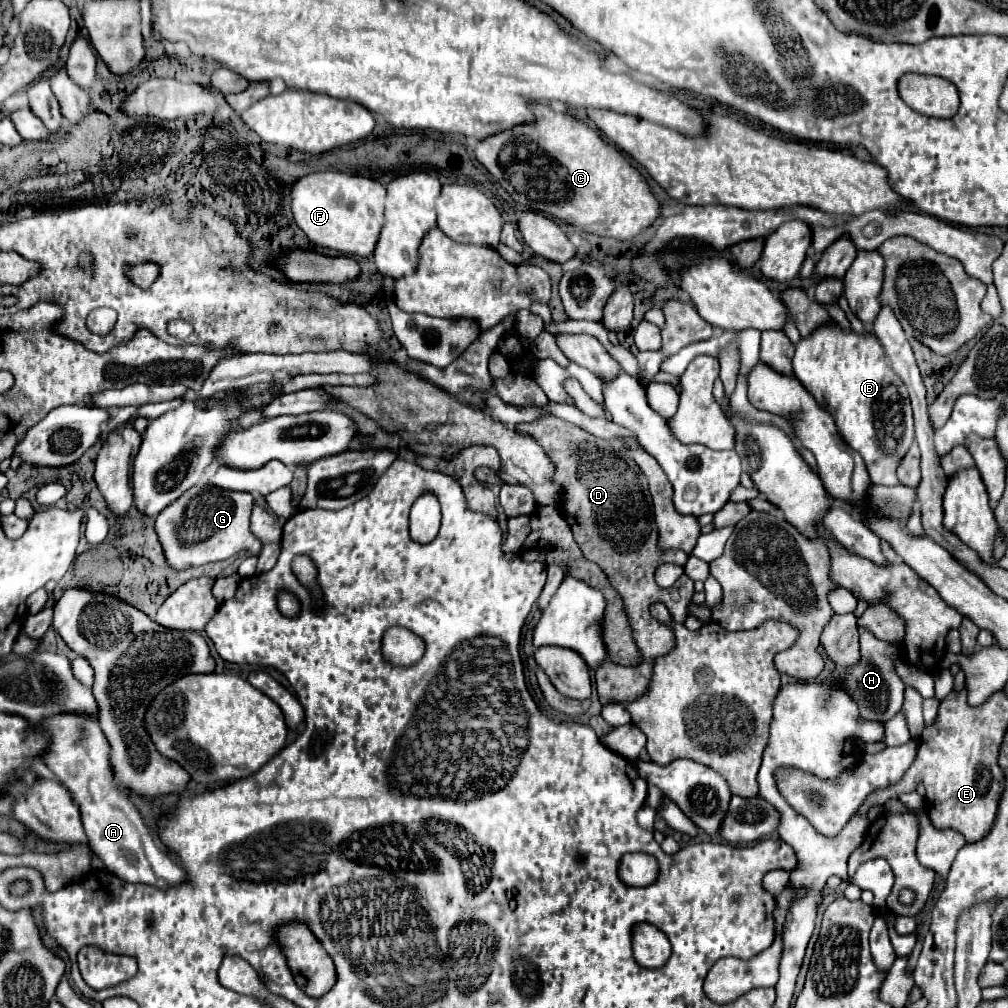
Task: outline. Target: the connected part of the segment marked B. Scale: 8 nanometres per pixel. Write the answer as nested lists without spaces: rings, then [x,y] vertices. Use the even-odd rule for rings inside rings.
[[[832,321],[808,339],[800,339],[792,365],[806,391],[832,415],[842,439],[862,455],[872,483],[898,485],[896,469],[914,443],[914,421],[908,391],[892,371],[878,339],[844,333]]]

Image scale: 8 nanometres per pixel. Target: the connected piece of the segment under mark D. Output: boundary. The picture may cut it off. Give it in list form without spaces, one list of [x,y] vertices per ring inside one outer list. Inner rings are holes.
[[[542,415],[532,423],[518,423],[516,431],[526,431],[528,435],[532,435],[550,455],[556,467],[554,483],[560,483],[562,487],[560,509],[568,525],[572,527],[574,541],[578,543],[588,561],[598,563],[598,567],[606,573],[610,585],[622,597],[634,641],[642,651],[642,663],[638,667],[622,667],[608,661],[596,667],[596,687],[600,703],[608,705],[634,701],[648,687],[654,657],[666,655],[674,647],[672,629],[656,623],[656,619],[652,619],[648,613],[648,605],[654,601],[664,601],[674,619],[684,623],[686,607],[694,595],[694,583],[690,577],[684,575],[684,581],[674,583],[670,589],[662,589],[654,583],[654,571],[660,563],[666,561],[676,561],[684,565],[688,555],[684,557],[684,553],[680,551],[660,553],[656,549],[658,535],[646,475],[642,475],[640,467],[628,457],[628,453],[624,453],[620,447],[614,447],[612,441],[600,439],[554,415]]]

